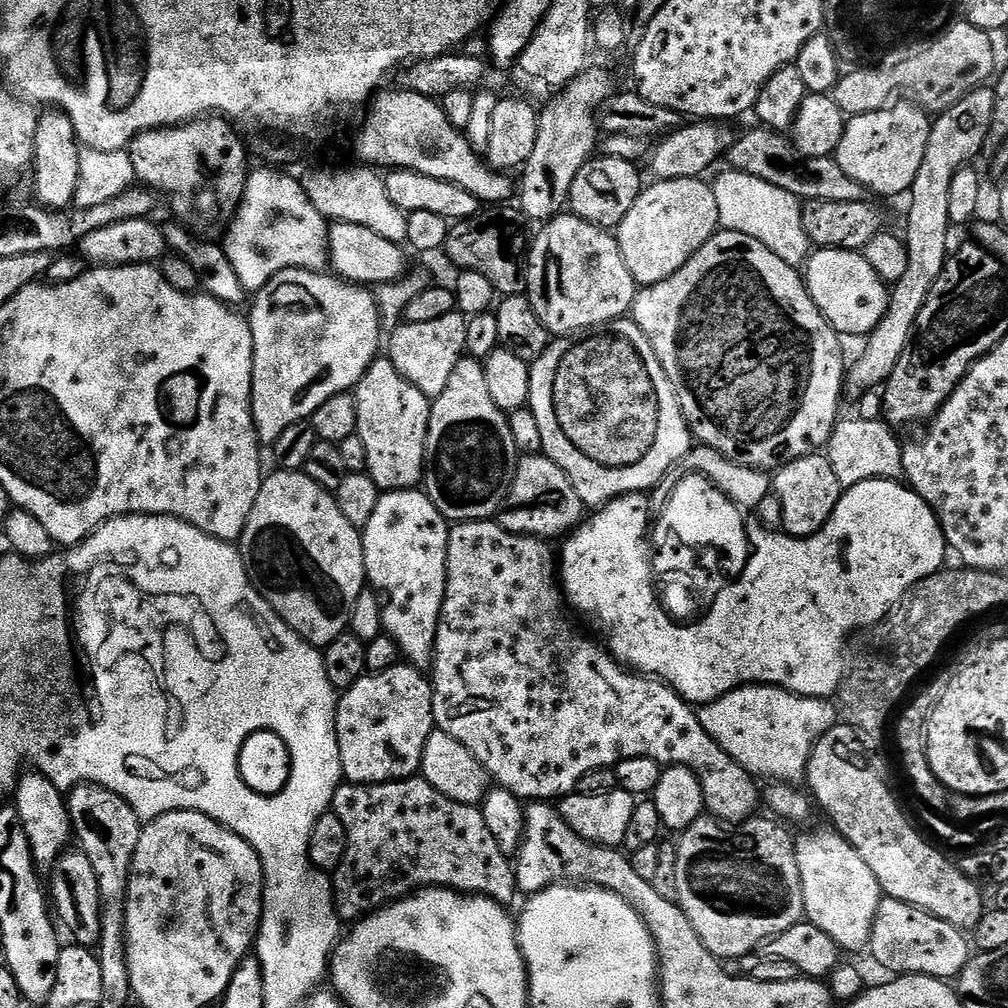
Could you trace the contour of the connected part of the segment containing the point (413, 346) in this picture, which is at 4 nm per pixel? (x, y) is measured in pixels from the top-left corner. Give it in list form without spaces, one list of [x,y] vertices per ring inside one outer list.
[[[456,310],[430,322],[401,323],[387,337],[387,359],[392,361],[394,370],[398,370],[406,382],[422,390],[424,396],[434,398],[446,390],[446,382],[450,382],[454,366],[458,366],[458,362],[466,355],[467,325],[467,319]]]

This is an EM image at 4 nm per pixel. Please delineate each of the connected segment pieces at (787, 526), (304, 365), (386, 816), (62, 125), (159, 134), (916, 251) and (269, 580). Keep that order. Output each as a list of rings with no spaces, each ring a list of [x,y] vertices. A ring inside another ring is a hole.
[[[827,455],[803,456],[794,462],[775,469],[772,476],[772,492],[782,504],[783,531],[790,536],[813,536],[826,526],[834,506],[838,506],[842,489]]]
[[[282,270],[253,300],[252,316],[247,317],[252,328],[252,417],[261,445],[272,446],[286,426],[305,423],[326,398],[355,389],[381,351],[382,329],[375,295],[324,270]]]
[[[423,775],[385,784],[341,783],[330,810],[338,822],[346,826],[346,854],[330,876],[332,898],[341,921],[363,920],[369,912],[394,900],[403,900],[422,888],[452,888],[470,896],[485,896],[505,906],[511,905],[511,900],[518,896],[513,861],[504,855],[498,842],[494,842],[479,807],[446,798],[446,794],[434,790]]]
[[[48,110],[37,119],[34,134],[34,154],[30,165],[32,188],[36,191],[35,203],[42,208],[64,210],[75,201],[80,169],[81,145],[76,138],[76,131],[67,116],[59,110]]]
[[[212,114],[207,118],[189,120],[186,124],[174,124],[166,128],[152,128],[138,134],[128,143],[126,149],[130,162],[134,162],[134,174],[143,187],[168,199],[168,208],[175,219],[189,232],[200,238],[216,238],[227,229],[228,223],[236,217],[244,187],[248,181],[250,165],[248,152],[240,136],[227,119]]]
[[[981,86],[966,94],[954,106],[950,106],[941,117],[932,120],[930,138],[926,142],[926,158],[922,158],[918,178],[914,178],[907,197],[908,233],[903,233],[902,236],[908,247],[906,271],[896,284],[891,285],[888,309],[882,322],[878,322],[876,329],[868,333],[864,356],[858,357],[853,364],[851,361],[847,369],[846,388],[849,393],[852,391],[860,394],[883,385],[894,366],[898,366],[898,358],[902,356],[902,350],[906,350],[906,342],[914,330],[914,322],[934,282],[938,282],[938,274],[942,274],[950,255],[950,182],[954,180],[954,174],[958,174],[958,170],[969,167],[973,163],[972,159],[979,152],[985,151],[984,143],[990,134],[990,122],[993,118],[994,91],[991,87]]]
[[[276,470],[273,476],[265,475],[260,482],[258,490],[258,498],[254,502],[254,510],[250,510],[250,518],[246,522],[243,534],[240,535],[238,541],[240,549],[240,557],[244,559],[244,565],[248,571],[248,577],[253,586],[262,594],[262,598],[275,610],[282,619],[293,628],[299,636],[306,641],[307,644],[313,644],[315,648],[325,649],[330,642],[334,642],[334,638],[338,638],[343,632],[349,631],[348,623],[350,622],[350,614],[354,610],[354,602],[358,602],[358,594],[362,594],[366,590],[366,577],[364,575],[364,537],[361,529],[347,520],[342,514],[342,510],[338,510],[338,502],[335,495],[328,492],[322,486],[318,486],[318,482],[314,482],[314,478],[310,478],[303,472],[285,472]]]

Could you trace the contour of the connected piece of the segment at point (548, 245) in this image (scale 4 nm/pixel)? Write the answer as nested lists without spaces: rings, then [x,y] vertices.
[[[557,214],[541,228],[544,229],[537,236],[535,233],[528,250],[526,295],[534,314],[538,314],[538,318],[553,337],[596,328],[600,324],[608,324],[631,313],[638,285],[630,270],[626,270],[620,243],[611,231],[594,226],[571,214]]]

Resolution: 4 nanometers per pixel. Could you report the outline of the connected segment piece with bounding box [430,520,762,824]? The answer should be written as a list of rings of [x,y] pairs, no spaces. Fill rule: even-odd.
[[[470,520],[467,522],[456,522],[451,525],[448,533],[448,581],[446,582],[446,594],[442,602],[442,614],[438,622],[438,634],[436,635],[436,650],[432,653],[430,665],[430,679],[432,681],[432,709],[436,719],[436,728],[439,731],[450,734],[482,766],[488,771],[489,777],[499,787],[510,790],[515,796],[524,802],[552,802],[557,798],[563,798],[575,793],[582,774],[590,774],[590,770],[599,768],[615,768],[620,760],[626,758],[650,758],[656,760],[661,766],[681,764],[688,768],[698,778],[704,795],[704,807],[715,819],[730,824],[739,824],[742,820],[755,817],[756,807],[762,804],[762,792],[752,773],[738,766],[710,734],[700,725],[700,717],[697,709],[688,701],[677,696],[676,692],[668,687],[662,680],[643,674],[633,674],[625,669],[613,658],[611,652],[603,643],[595,644],[587,640],[574,625],[568,621],[568,616],[563,612],[566,608],[566,600],[558,587],[558,572],[554,567],[554,548],[552,552],[551,543],[535,536],[517,536],[515,532],[508,532],[499,522],[492,520]]]

